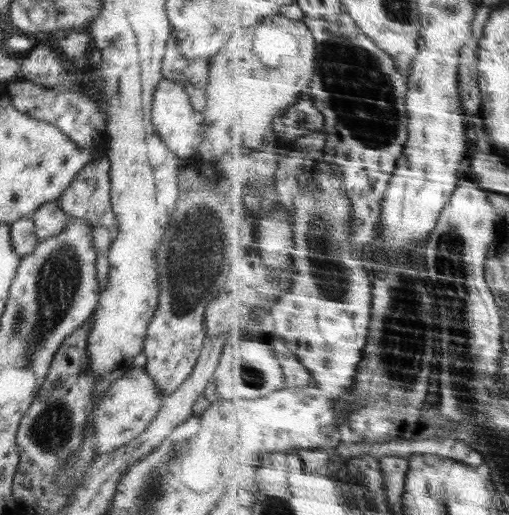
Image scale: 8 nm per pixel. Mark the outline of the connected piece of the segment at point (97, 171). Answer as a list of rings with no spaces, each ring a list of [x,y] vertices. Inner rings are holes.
[[[103,158],[83,167],[70,186],[58,197],[58,206],[68,217],[80,217],[89,225],[106,227],[116,235],[117,222],[111,207],[110,165],[109,159]]]

